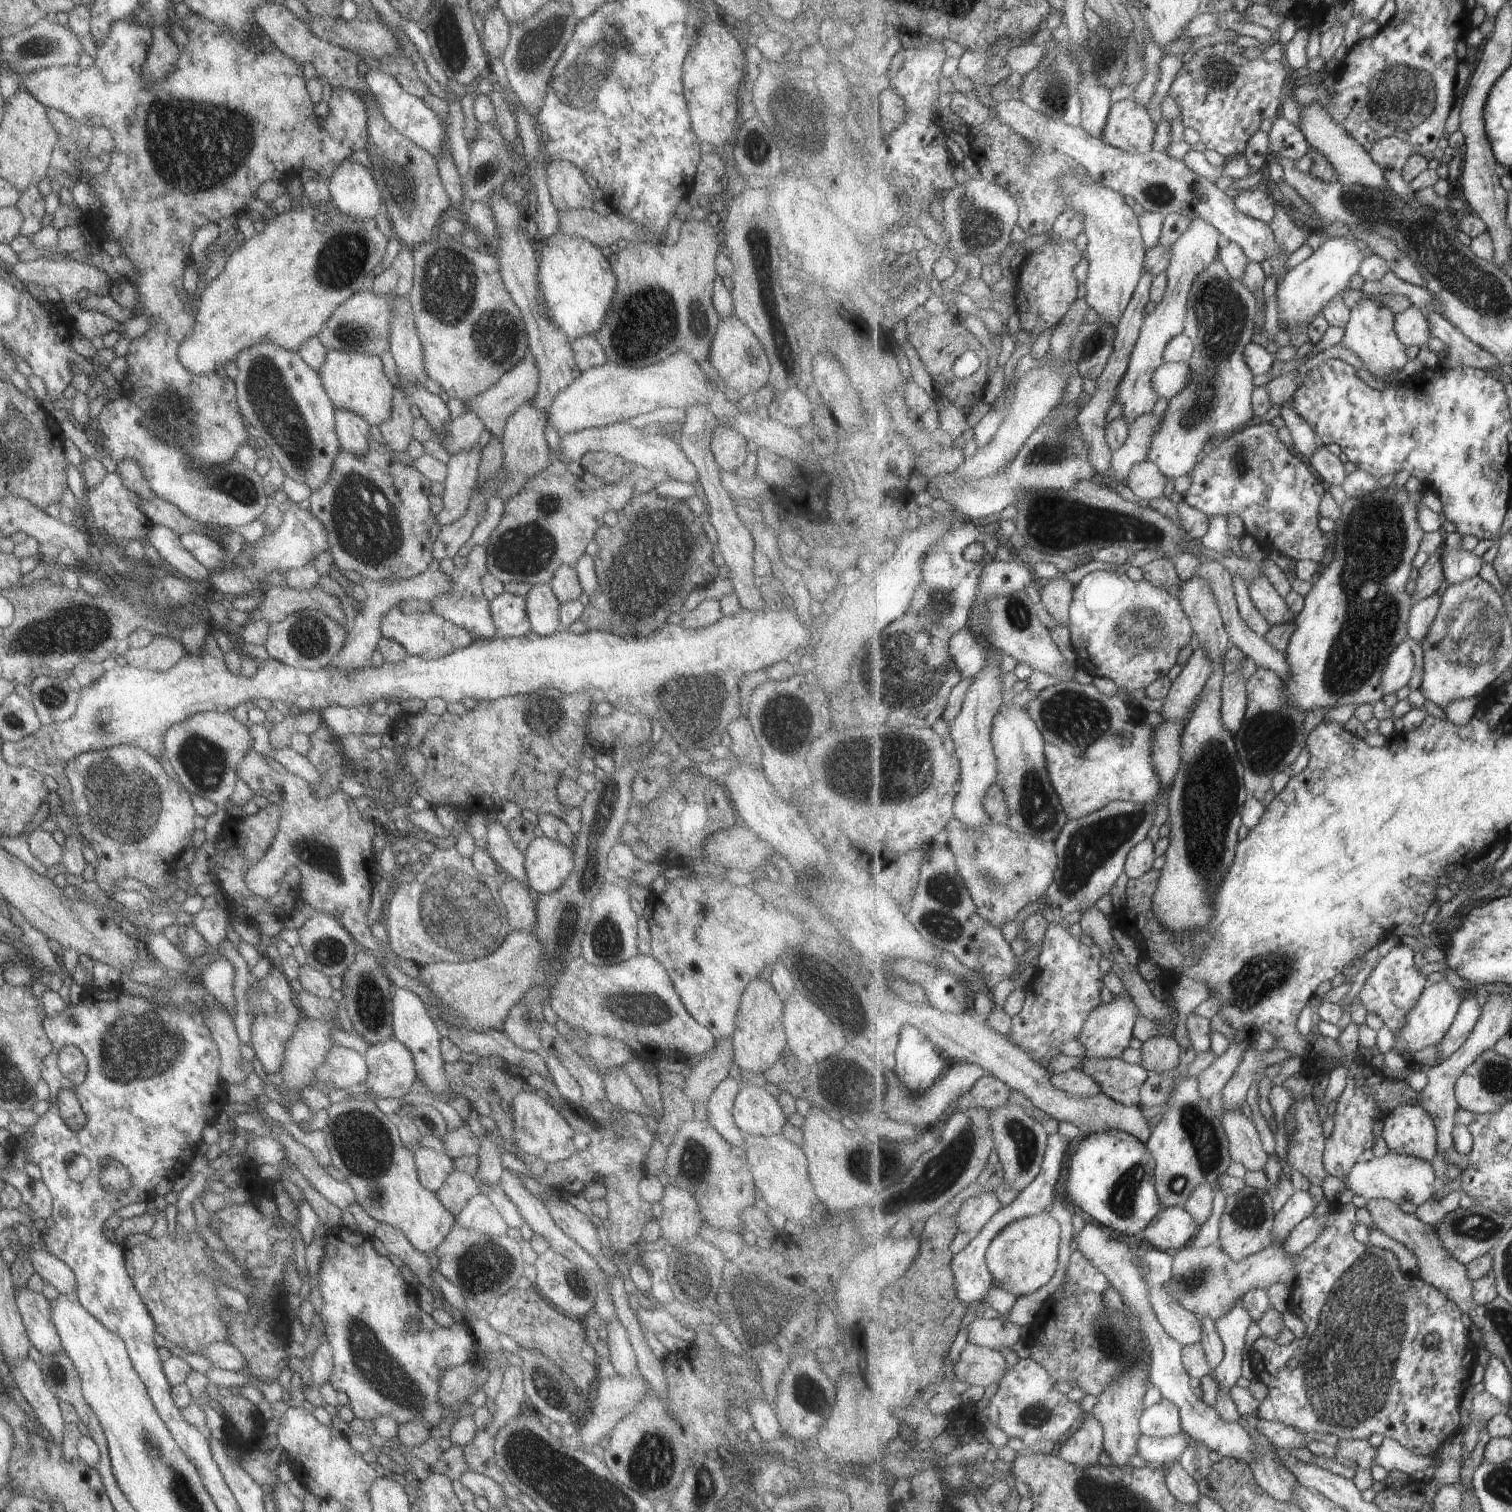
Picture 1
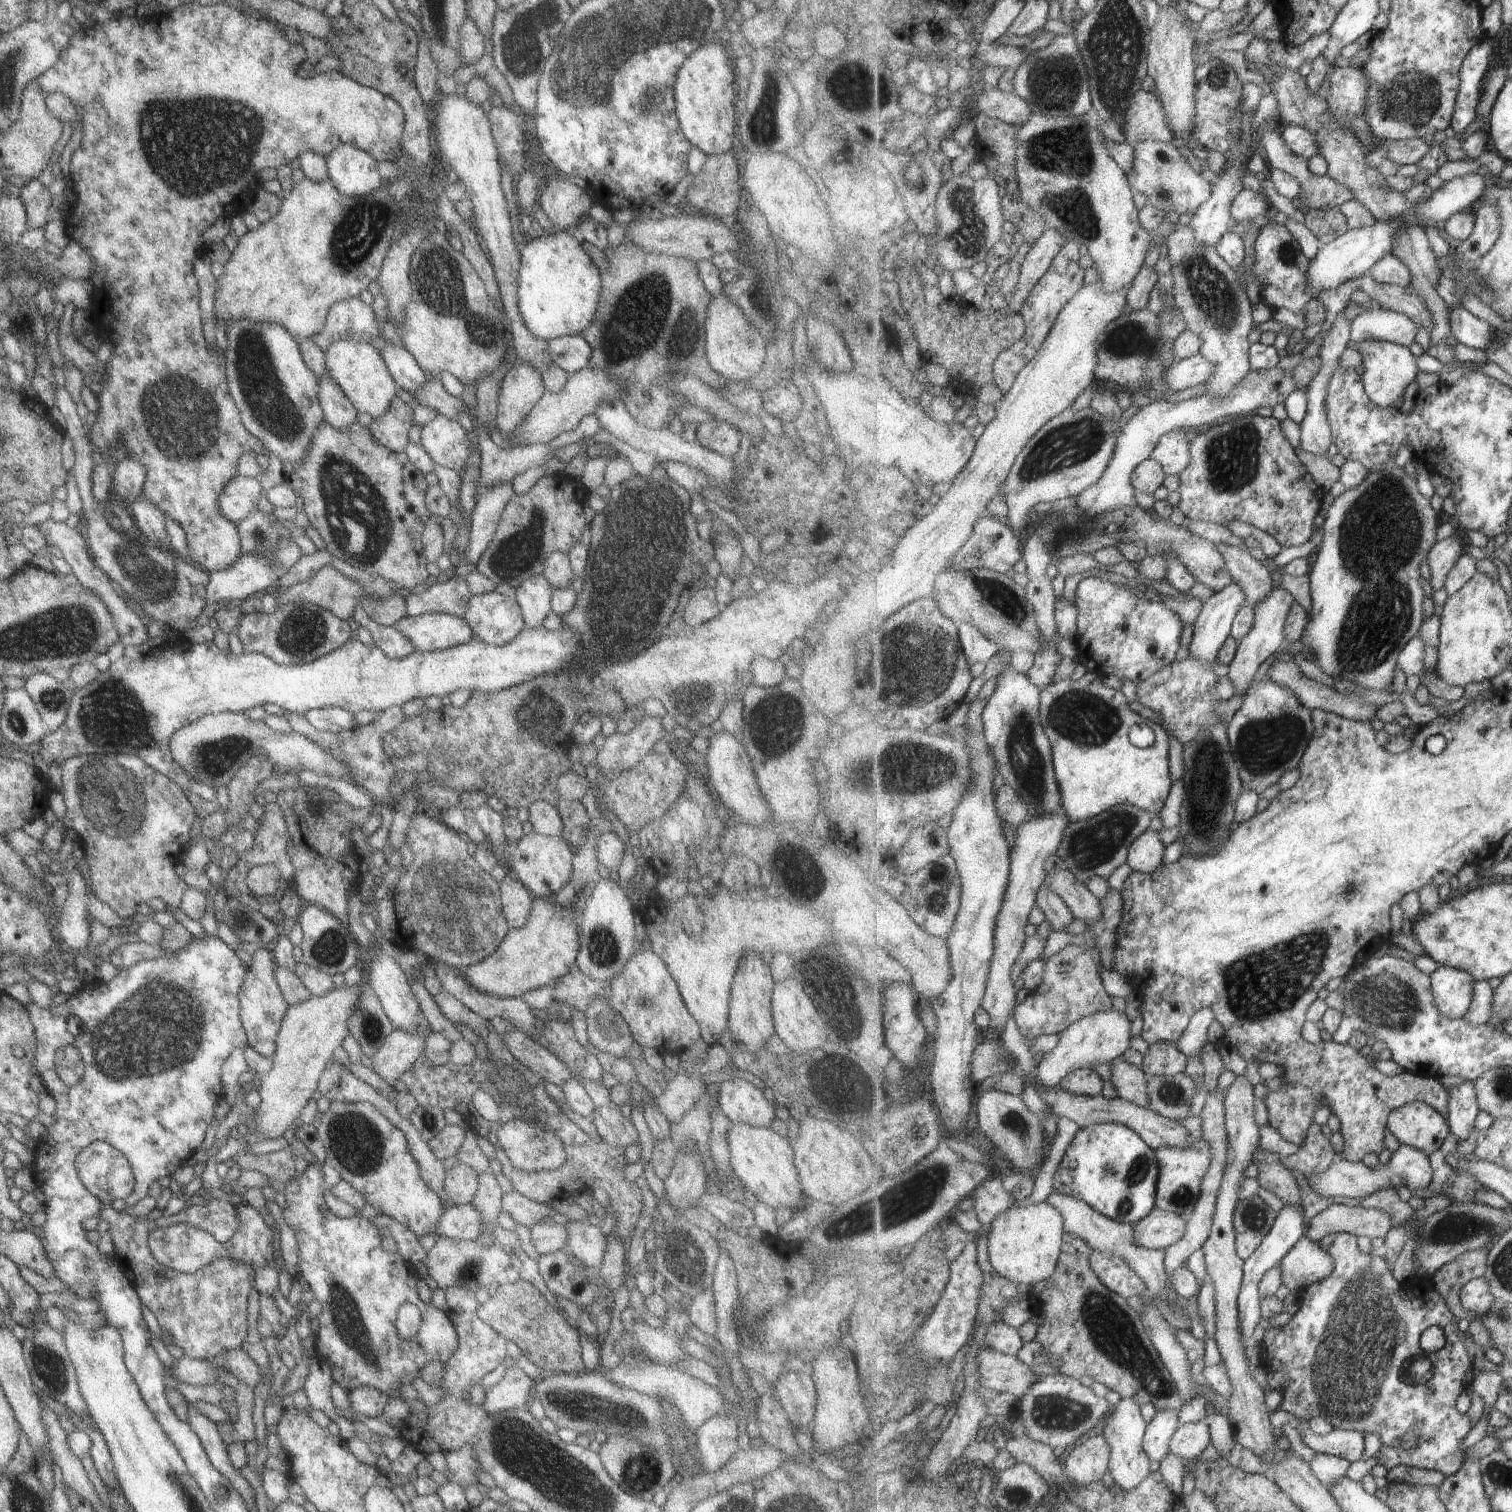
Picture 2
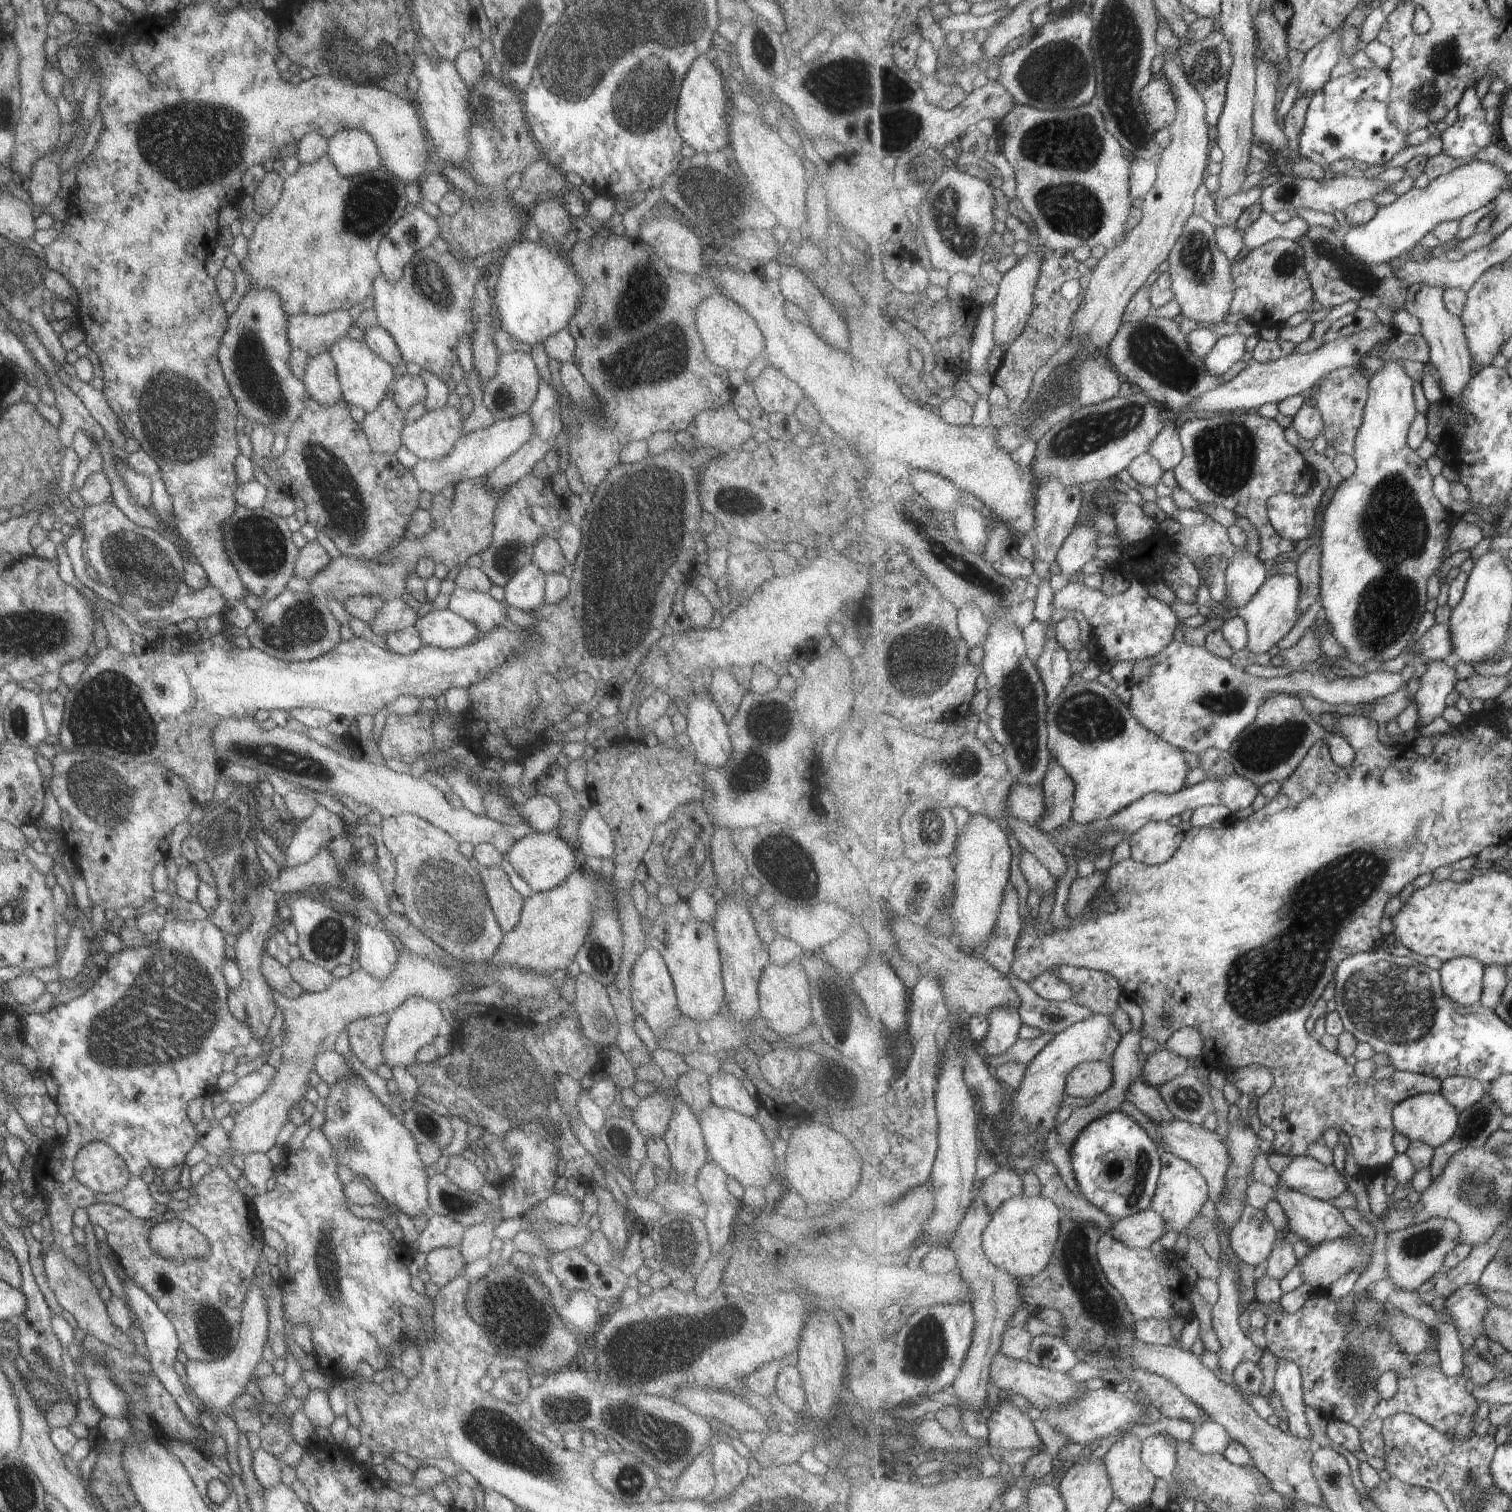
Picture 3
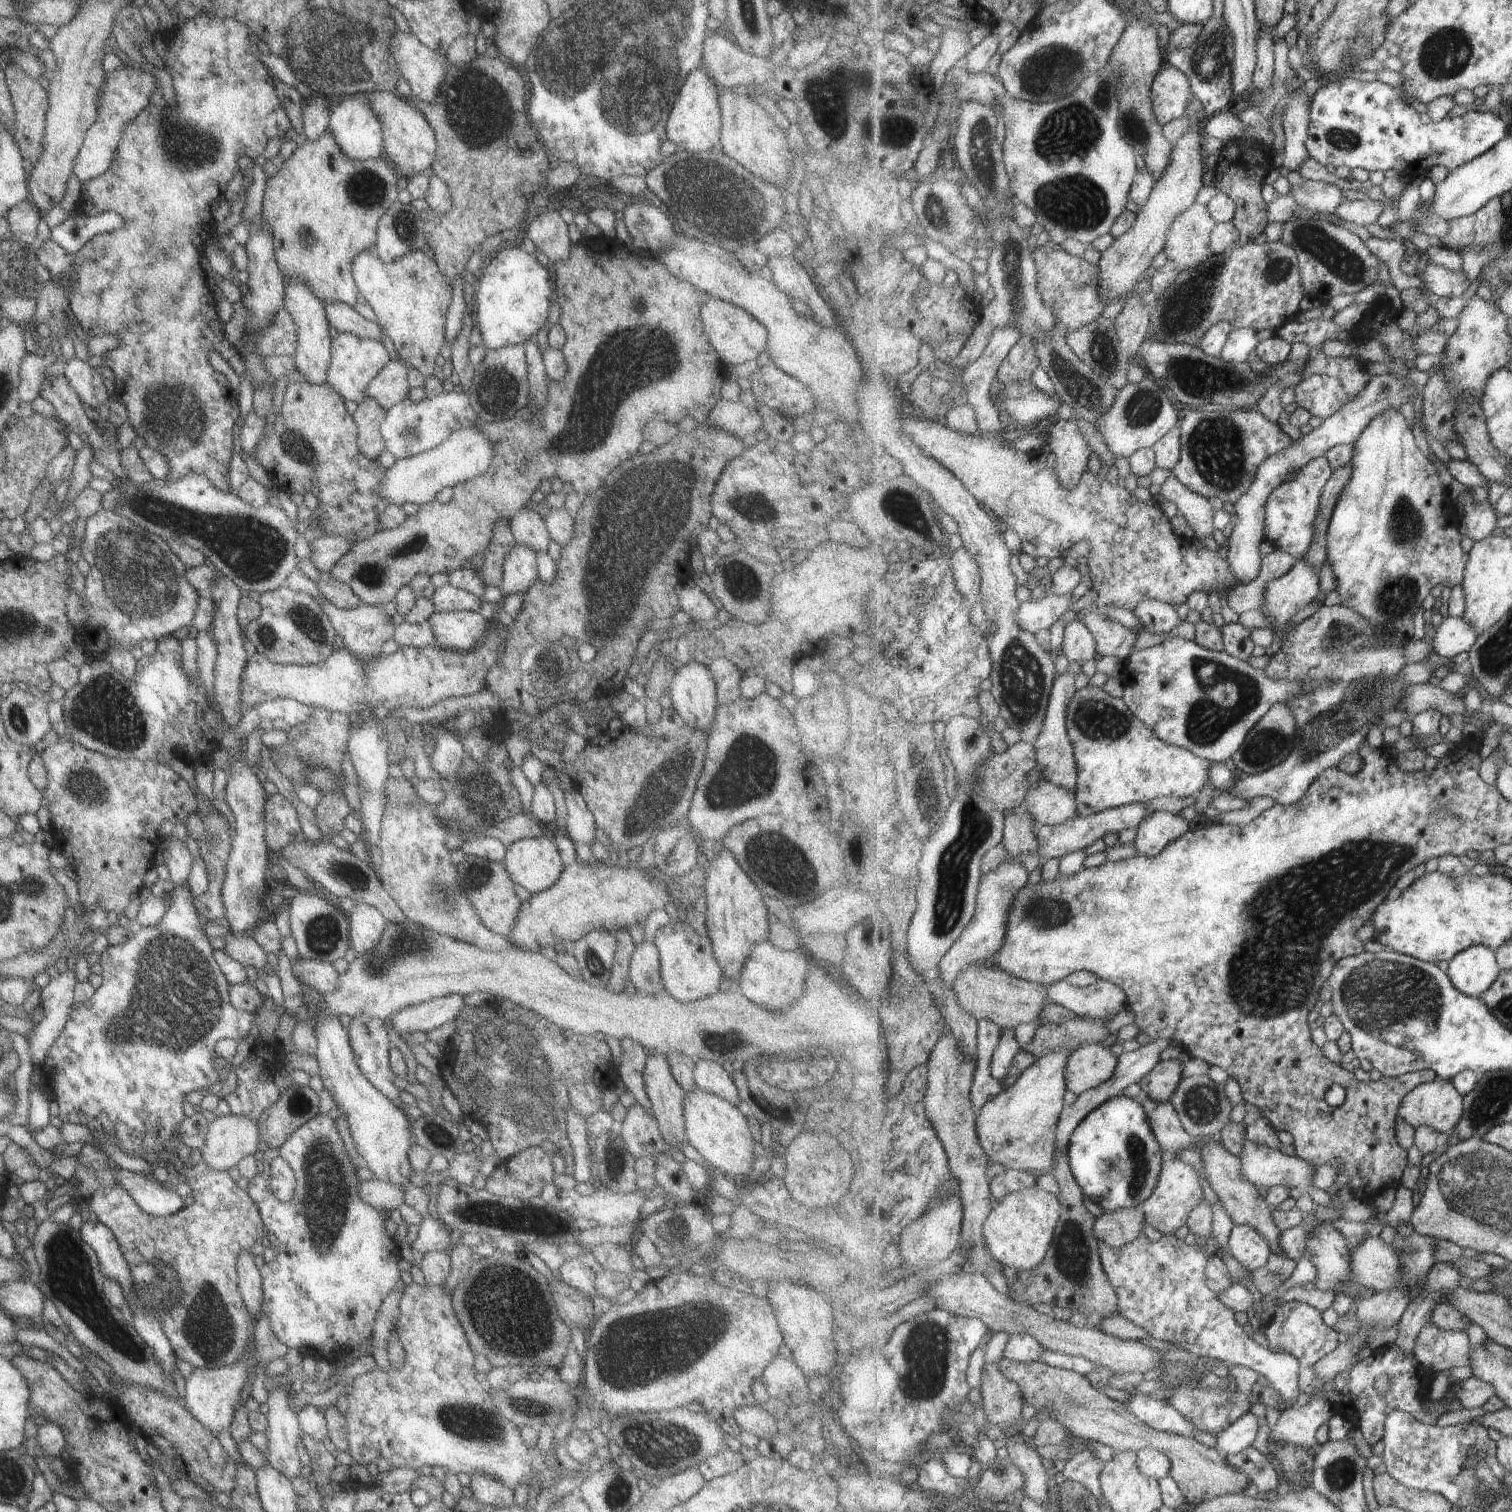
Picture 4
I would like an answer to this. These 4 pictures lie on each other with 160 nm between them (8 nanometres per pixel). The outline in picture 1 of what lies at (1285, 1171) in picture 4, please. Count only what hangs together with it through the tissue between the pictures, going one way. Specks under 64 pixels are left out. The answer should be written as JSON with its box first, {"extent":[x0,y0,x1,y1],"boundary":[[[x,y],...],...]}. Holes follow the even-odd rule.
{"extent":[1347,1152,1435,1206],"boundary":[[[1388,1152],[1382,1157],[1375,1157],[1370,1161],[1358,1162],[1347,1178],[1347,1188],[1364,1200],[1389,1199],[1397,1204],[1412,1202],[1415,1206],[1433,1200],[1435,1192],[1435,1174],[1433,1165],[1426,1160],[1412,1156]]]}

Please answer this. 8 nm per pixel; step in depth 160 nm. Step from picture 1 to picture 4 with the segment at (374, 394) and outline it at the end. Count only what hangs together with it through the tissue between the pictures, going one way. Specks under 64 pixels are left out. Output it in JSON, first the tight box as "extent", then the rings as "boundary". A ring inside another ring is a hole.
{"extent":[326,333,389,404],"boundary":[[[339,333],[330,340],[330,359],[326,370],[326,383],[343,400],[353,400],[358,404],[367,397],[366,388],[369,381],[377,376],[377,373],[389,360],[381,342],[362,339],[351,333]]]}

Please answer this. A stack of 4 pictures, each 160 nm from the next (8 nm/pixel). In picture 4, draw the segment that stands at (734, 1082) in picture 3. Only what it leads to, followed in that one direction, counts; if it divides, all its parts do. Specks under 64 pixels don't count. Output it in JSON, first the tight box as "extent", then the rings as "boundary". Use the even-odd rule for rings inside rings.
{"extent":[692,1059,741,1105],"boundary":[[[695,1059],[693,1062],[692,1077],[695,1087],[725,1099],[732,1105],[739,1104],[741,1100],[737,1095],[737,1089],[729,1072],[724,1071],[720,1063],[707,1059]]]}

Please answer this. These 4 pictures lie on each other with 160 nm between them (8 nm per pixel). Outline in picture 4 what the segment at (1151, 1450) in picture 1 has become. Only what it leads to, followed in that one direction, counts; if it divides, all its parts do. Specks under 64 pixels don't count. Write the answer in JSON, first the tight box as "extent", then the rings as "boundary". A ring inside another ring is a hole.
{"extent":[1216,1412,1259,1454],"boundary":[[[1250,1412],[1216,1435],[1216,1446],[1223,1454],[1238,1453],[1253,1446],[1259,1434],[1259,1420]]]}

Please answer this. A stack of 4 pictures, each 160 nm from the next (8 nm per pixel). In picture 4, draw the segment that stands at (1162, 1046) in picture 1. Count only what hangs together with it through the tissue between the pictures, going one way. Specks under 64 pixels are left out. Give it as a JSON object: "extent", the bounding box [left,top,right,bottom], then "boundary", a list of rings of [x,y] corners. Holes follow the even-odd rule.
{"extent":[1139,1060,1184,1102],"boundary":[[[1178,1060],[1159,1061],[1159,1064],[1139,1082],[1142,1090],[1157,1102],[1171,1101],[1183,1080],[1184,1064]]]}

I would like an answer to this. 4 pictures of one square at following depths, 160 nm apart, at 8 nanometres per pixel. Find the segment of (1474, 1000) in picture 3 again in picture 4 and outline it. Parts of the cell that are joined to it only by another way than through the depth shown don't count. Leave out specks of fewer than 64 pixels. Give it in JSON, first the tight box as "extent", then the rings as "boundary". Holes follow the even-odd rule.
{"extent":[1448,945,1500,998],"boundary":[[[1475,945],[1456,954],[1448,963],[1448,975],[1457,990],[1470,997],[1480,998],[1500,976],[1496,952],[1483,945]]]}

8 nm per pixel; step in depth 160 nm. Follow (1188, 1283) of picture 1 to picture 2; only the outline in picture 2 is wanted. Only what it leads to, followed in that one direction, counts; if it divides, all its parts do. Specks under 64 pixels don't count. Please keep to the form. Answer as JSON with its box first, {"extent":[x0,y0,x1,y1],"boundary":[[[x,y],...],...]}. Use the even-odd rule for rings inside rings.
{"extent":[1280,1237,1334,1294],"boundary":[[[1303,1237],[1280,1260],[1282,1282],[1291,1292],[1301,1294],[1316,1282],[1328,1277],[1334,1269],[1334,1258],[1310,1238]]]}

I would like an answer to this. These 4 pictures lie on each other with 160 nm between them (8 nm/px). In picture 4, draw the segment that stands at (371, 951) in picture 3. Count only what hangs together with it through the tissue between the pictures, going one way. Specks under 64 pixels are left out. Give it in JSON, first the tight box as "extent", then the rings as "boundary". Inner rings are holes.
{"extent":[344,903,387,957],"boundary":[[[354,903],[357,904],[355,909],[347,910],[344,914],[348,918],[350,948],[354,950],[355,956],[361,957],[377,946],[387,921],[377,909],[363,903]]]}

